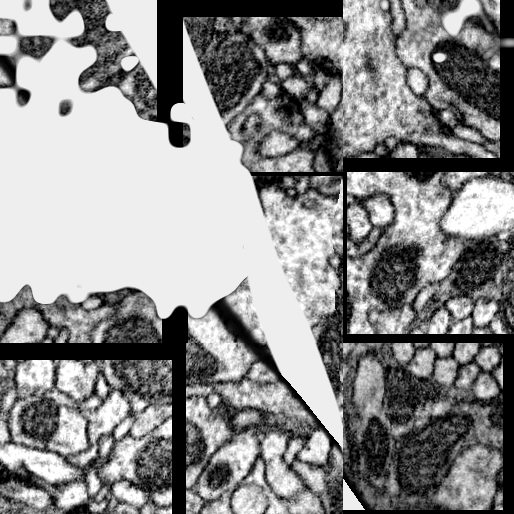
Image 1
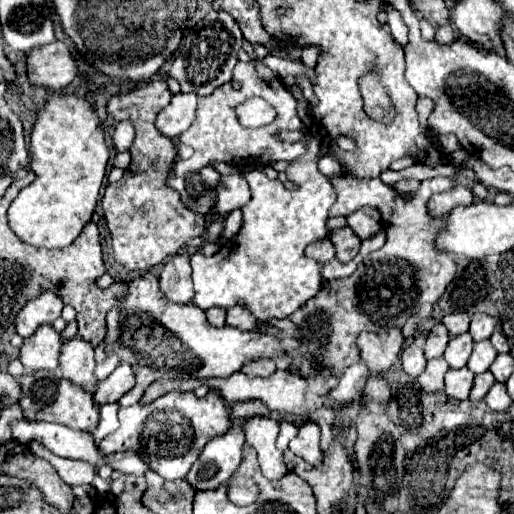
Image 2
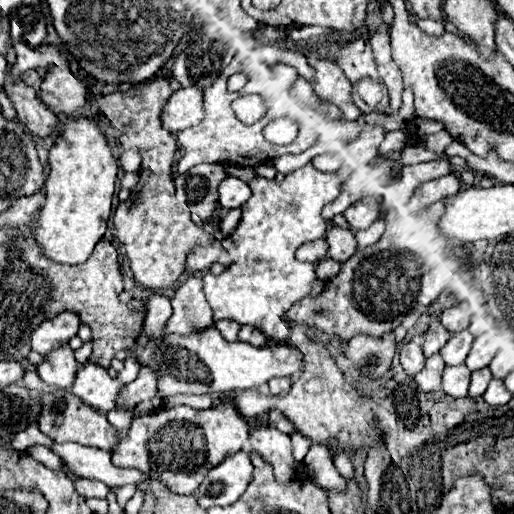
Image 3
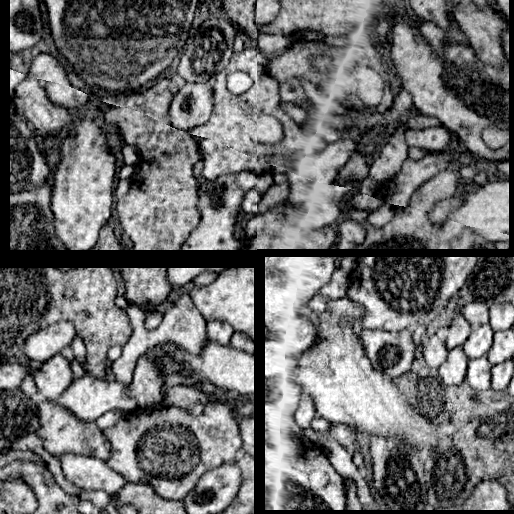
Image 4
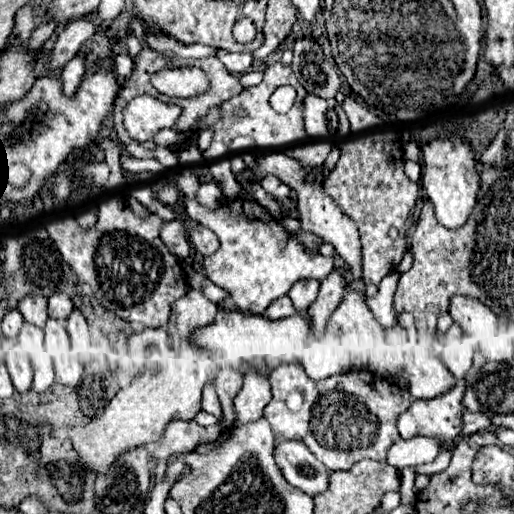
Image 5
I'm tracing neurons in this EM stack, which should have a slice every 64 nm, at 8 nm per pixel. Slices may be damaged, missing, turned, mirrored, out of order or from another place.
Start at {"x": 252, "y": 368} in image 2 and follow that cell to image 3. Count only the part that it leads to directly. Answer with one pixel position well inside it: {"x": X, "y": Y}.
{"x": 279, "y": 386}

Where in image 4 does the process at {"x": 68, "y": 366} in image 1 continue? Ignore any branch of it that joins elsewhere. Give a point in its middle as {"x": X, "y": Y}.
{"x": 88, "y": 398}

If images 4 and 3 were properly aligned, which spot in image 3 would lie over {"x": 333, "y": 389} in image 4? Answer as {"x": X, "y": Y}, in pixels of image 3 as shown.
{"x": 327, "y": 414}

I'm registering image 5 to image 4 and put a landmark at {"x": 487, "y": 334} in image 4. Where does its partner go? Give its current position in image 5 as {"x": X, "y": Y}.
{"x": 50, "y": 331}

